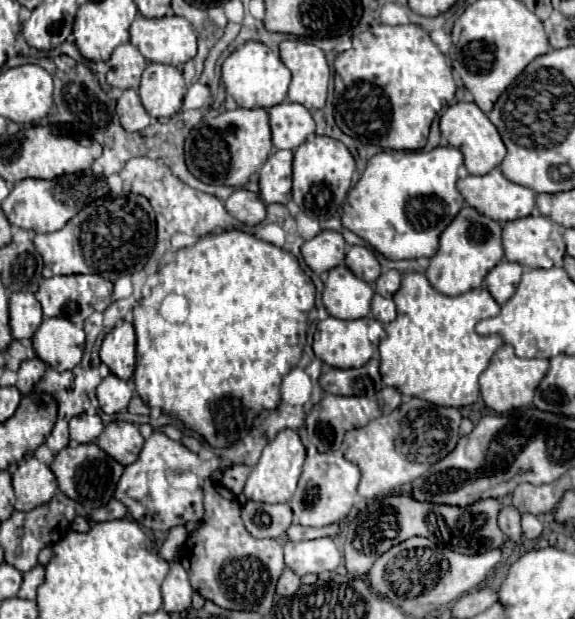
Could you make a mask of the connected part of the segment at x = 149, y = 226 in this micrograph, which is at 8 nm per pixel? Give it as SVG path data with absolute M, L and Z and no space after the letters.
M97 160L92 165L92 172L95 176L99 175L105 178L111 196L93 200L89 206L85 206L77 216L73 216L57 232L35 234L35 248L41 254L45 266L49 266L53 270L53 274L99 274L99 276L115 282L117 278L121 278L125 274L129 276L129 274L141 270L147 264L147 260L151 258L151 252L155 248L155 212L147 198L124 191L123 181L119 176L121 172L105 176L103 166Z

